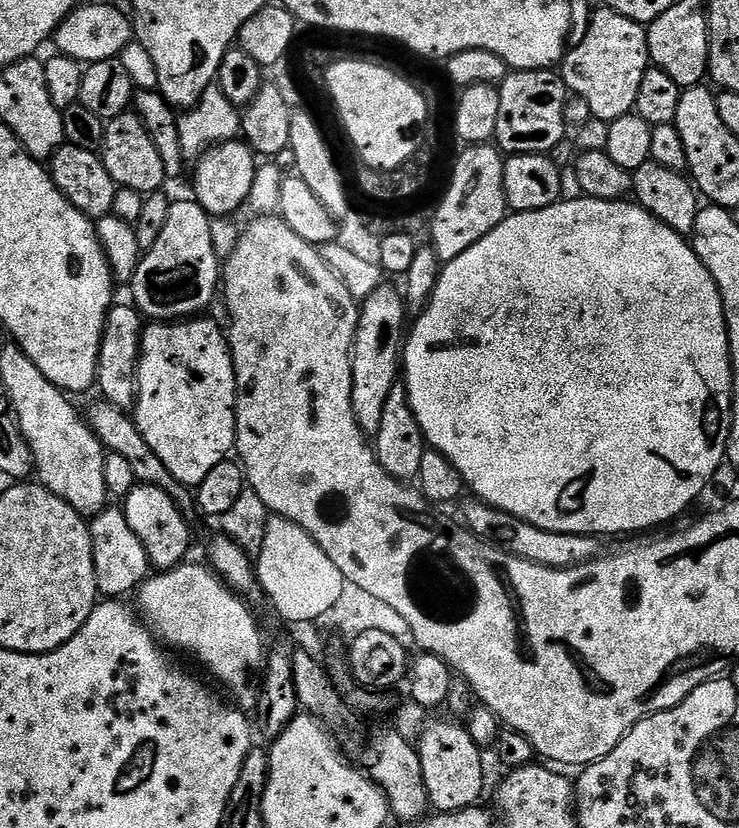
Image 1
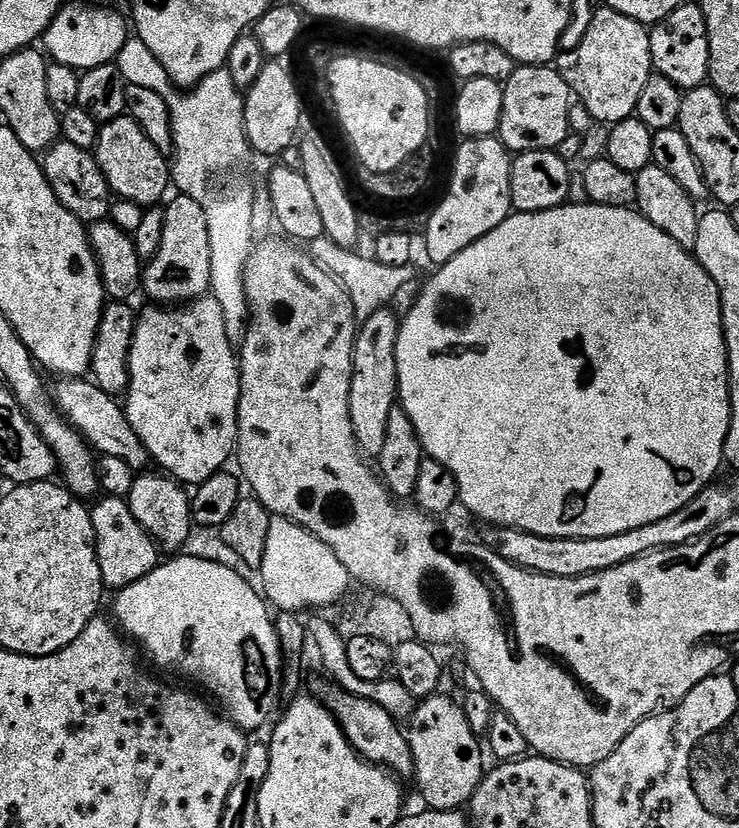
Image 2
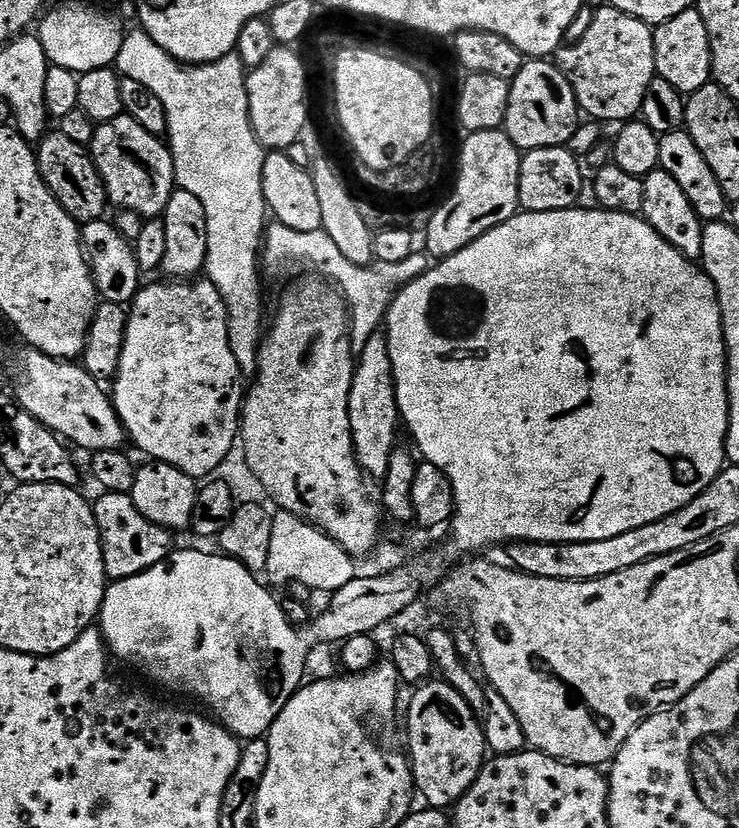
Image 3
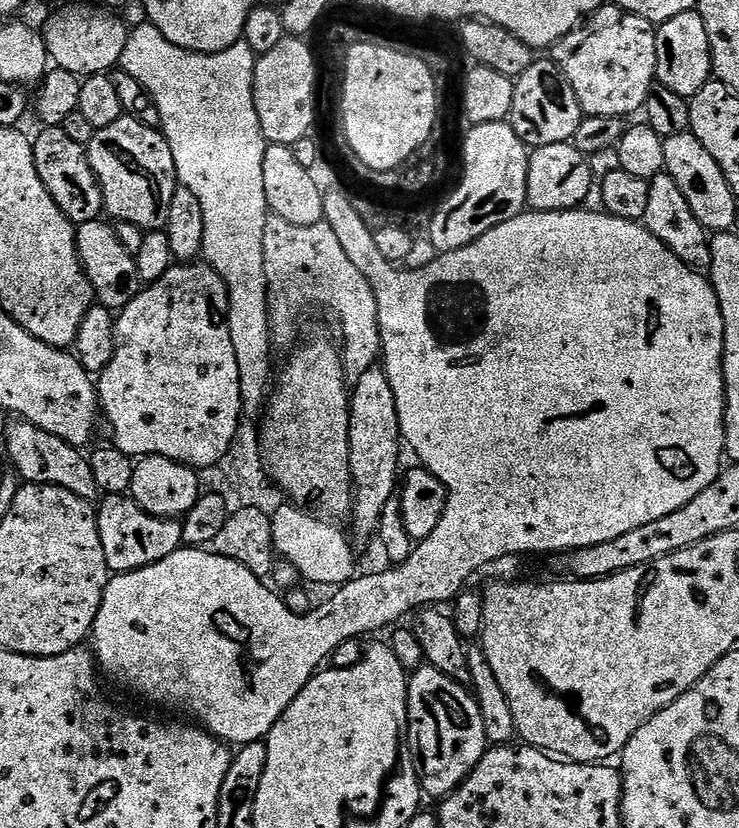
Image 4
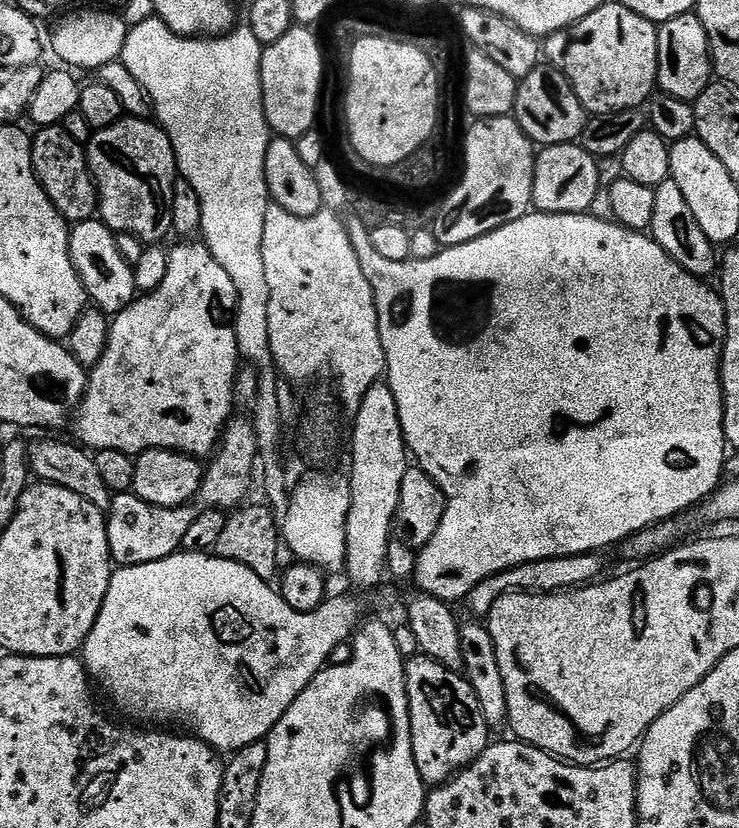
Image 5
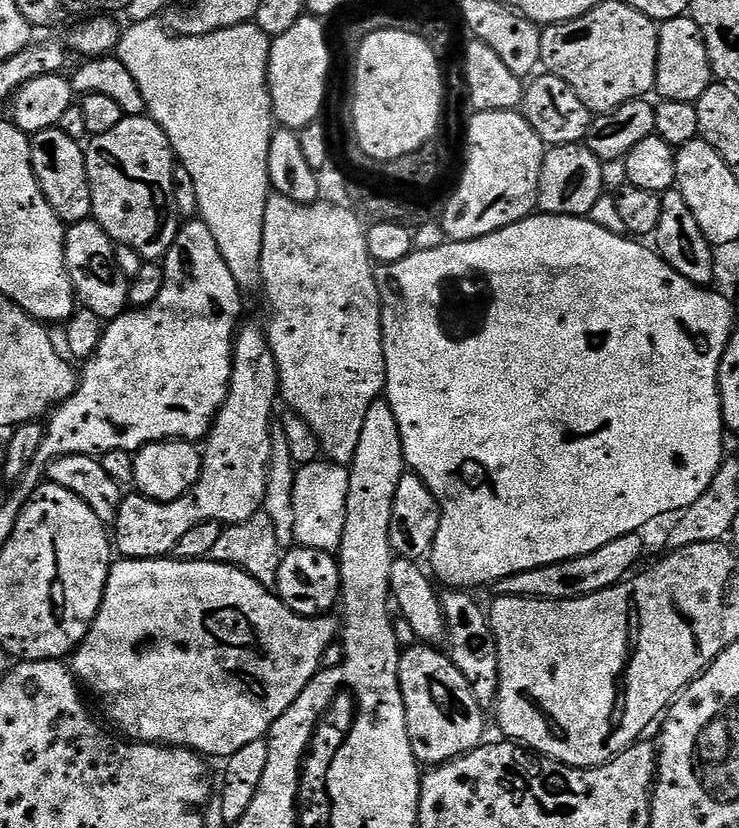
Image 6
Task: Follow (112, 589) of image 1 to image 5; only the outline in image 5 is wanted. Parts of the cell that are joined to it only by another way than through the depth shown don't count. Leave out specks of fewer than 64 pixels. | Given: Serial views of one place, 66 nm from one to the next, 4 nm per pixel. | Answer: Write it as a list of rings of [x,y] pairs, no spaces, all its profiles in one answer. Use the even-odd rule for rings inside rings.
[[[233,418],[228,421],[228,427],[210,463],[205,467],[204,481],[194,503],[189,502],[177,508],[159,508],[150,502],[142,502],[142,498],[138,498],[133,491],[113,495],[112,504],[106,509],[108,545],[113,565],[129,568],[173,556],[183,549],[186,534],[190,526],[194,526],[194,518],[198,518],[201,510],[235,510],[249,499],[248,487],[252,484],[252,467],[255,469],[258,464],[258,453],[256,435],[247,419]]]

